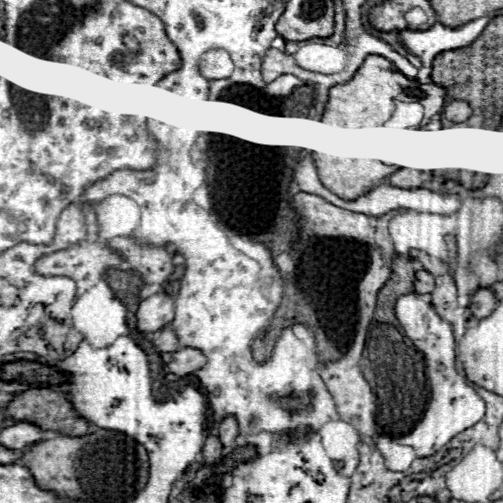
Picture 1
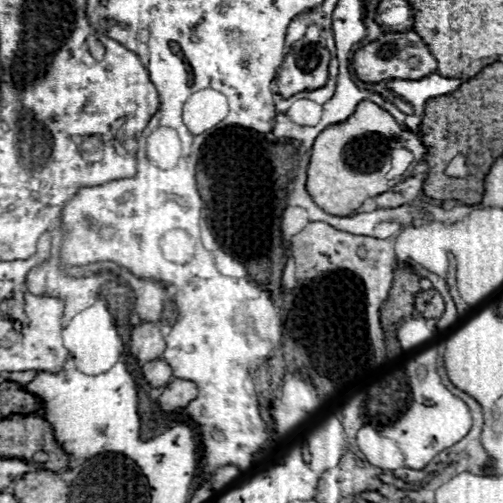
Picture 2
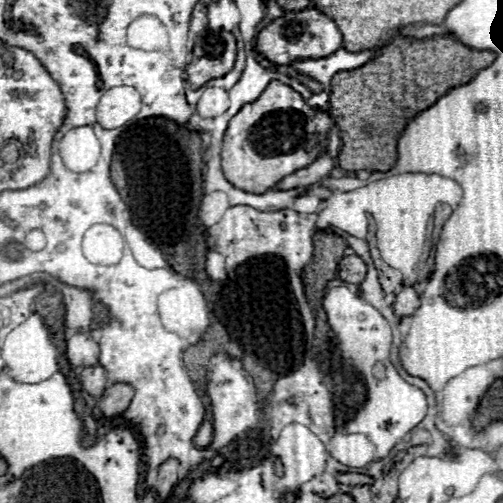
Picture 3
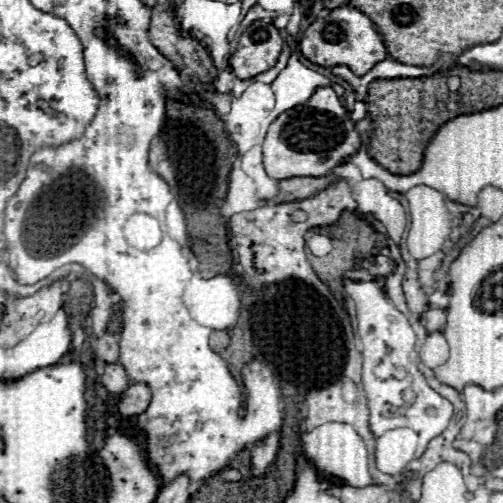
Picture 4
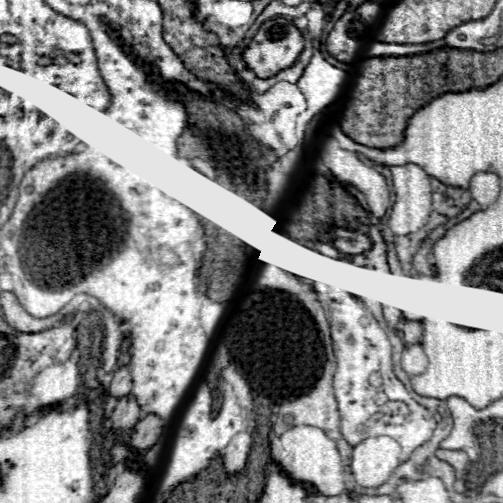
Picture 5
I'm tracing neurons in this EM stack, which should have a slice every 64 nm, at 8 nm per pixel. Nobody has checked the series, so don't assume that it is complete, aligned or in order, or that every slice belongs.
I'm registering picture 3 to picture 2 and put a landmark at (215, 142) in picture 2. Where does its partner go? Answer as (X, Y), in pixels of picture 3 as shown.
(131, 137)

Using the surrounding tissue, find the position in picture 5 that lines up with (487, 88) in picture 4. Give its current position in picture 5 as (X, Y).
(478, 63)

